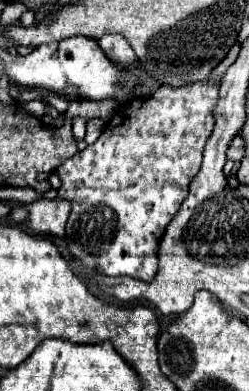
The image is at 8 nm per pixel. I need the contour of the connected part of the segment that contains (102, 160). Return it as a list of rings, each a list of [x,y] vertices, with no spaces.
[[[191,83],[177,89],[161,85],[151,97],[121,105],[121,109],[107,123],[103,135],[89,149],[79,151],[57,169],[57,175],[63,181],[59,197],[71,201],[73,205],[73,215],[67,221],[65,237],[75,259],[109,277],[129,275],[143,281],[155,279],[161,235],[187,197],[189,183],[199,173],[203,147],[211,135],[211,127],[215,125],[213,109],[217,95],[219,85],[213,83]]]

